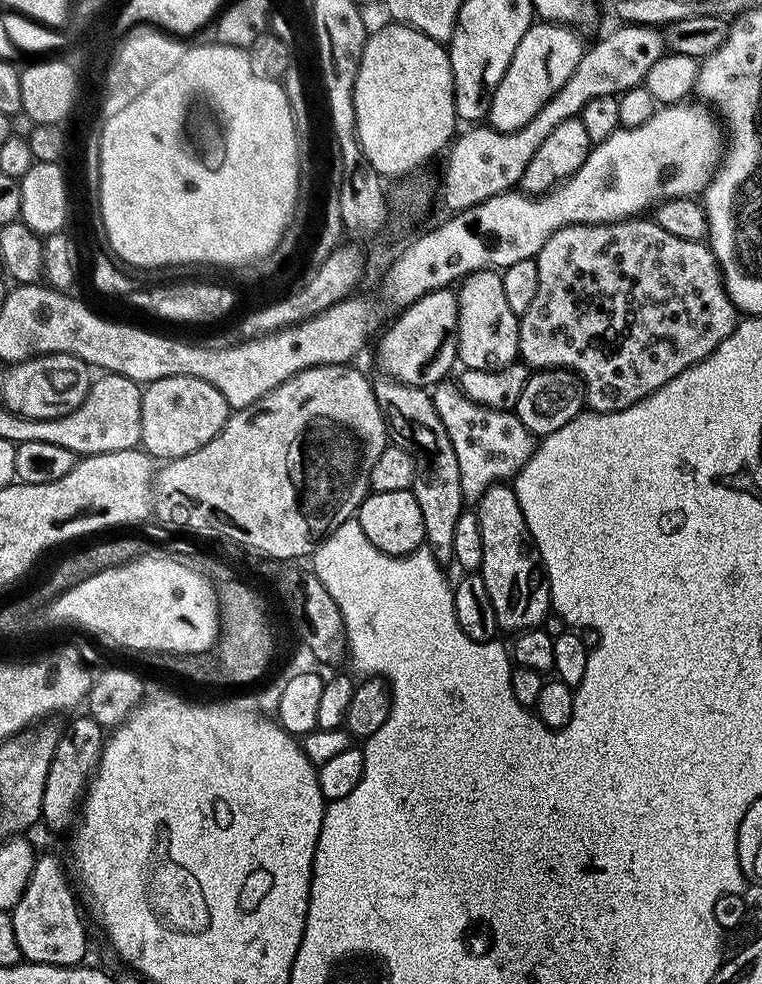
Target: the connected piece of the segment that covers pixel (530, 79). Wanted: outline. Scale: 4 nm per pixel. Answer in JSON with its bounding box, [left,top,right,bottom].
[487,22,586,132]

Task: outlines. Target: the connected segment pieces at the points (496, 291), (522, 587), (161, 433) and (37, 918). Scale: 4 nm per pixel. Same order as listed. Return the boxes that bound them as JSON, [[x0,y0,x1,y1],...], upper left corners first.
[[456,271,520,370],[476,482,551,634],[139,376,229,461],[11,855,88,966]]

